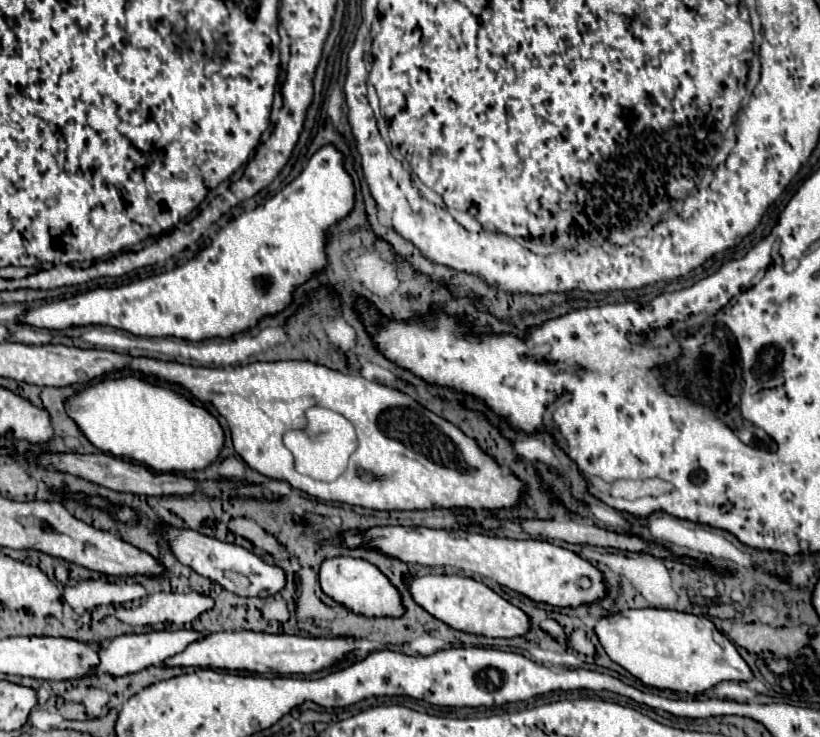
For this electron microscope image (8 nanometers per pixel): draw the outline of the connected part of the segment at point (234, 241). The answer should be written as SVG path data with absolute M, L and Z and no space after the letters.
M326 144L310 158L308 166L300 172L298 178L294 178L288 186L284 186L276 196L266 200L262 206L244 212L242 216L232 220L208 248L204 248L184 266L132 282L128 286L96 288L60 302L28 308L20 316L20 322L48 330L102 324L126 330L134 336L174 336L192 342L216 336L230 338L232 334L246 332L248 328L256 326L260 318L276 316L278 312L286 310L292 302L294 290L300 284L308 282L312 276L324 272L324 268L328 266L324 252L328 244L328 228L352 214L356 202L354 192L354 180L344 168L344 154L334 144Z

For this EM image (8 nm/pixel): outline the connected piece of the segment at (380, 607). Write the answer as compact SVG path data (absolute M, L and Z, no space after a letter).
M338 556L324 560L320 568L320 584L326 596L330 596L334 602L346 606L354 614L362 616L374 616L374 618L398 618L406 612L402 604L402 596L398 588L368 560L362 558L350 558L350 556Z

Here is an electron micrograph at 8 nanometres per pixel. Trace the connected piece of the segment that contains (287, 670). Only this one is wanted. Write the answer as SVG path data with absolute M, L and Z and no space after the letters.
M210 632L200 640L188 644L182 652L170 656L162 666L198 666L218 670L246 670L258 674L310 674L340 660L354 650L354 640L322 640L288 634L266 632Z

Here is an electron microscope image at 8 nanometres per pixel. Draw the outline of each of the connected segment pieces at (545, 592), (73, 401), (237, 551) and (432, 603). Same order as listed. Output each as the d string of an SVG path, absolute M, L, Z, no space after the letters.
M374 526L364 532L344 532L340 544L346 548L372 548L388 558L396 558L406 564L452 566L470 574L492 578L494 582L508 586L534 602L546 602L552 606L574 608L580 604L590 604L604 598L606 592L604 578L598 568L594 568L578 554L546 540L508 540L468 532L462 528L432 530L404 526Z
M138 376L104 378L82 390L78 396L66 400L66 412L96 448L120 458L128 456L138 462L144 462L154 472L202 470L218 458L224 446L224 430L204 406L192 404L186 396L174 392L172 388L150 384Z
M164 528L164 538L168 540L172 552L178 556L178 560L198 574L218 582L222 588L238 594L238 596L274 596L286 586L286 572L280 566L270 566L266 564L260 556L254 552L236 546L236 544L226 544L216 538L204 536L194 530L176 530L176 528Z
M410 576L408 580L414 600L432 616L446 622L448 626L482 636L494 638L516 638L530 630L530 618L520 608L498 596L492 588L474 578L464 576Z

